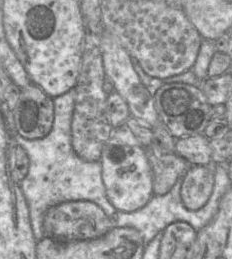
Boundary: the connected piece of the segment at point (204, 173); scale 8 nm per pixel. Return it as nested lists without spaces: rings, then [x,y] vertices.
[[[192,165],[183,177],[180,196],[188,210],[198,210],[208,201],[214,186],[214,165]]]

